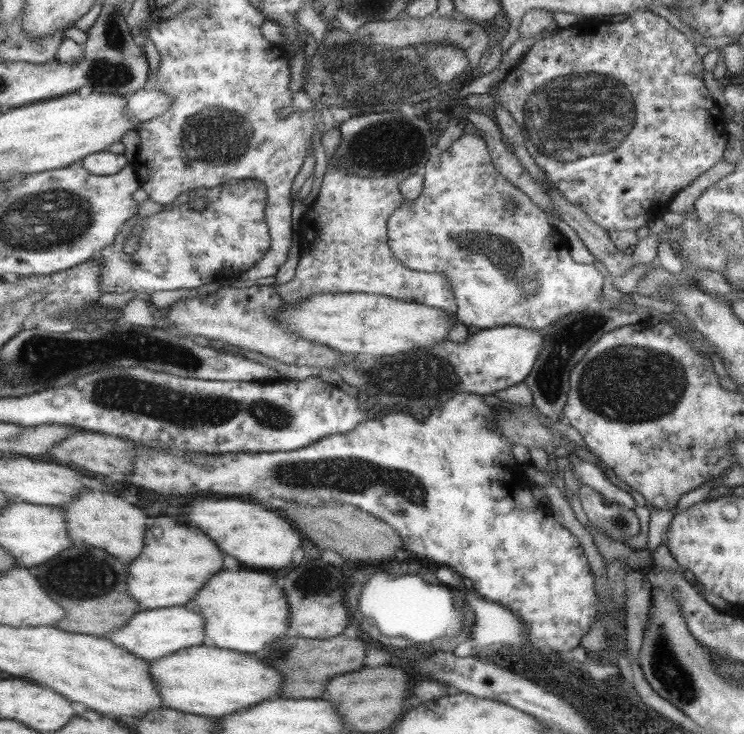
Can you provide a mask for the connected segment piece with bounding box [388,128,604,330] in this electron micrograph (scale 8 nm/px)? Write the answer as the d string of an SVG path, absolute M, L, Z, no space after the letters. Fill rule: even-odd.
M468 129L447 150L433 152L424 170L422 193L413 201L404 200L389 217L389 248L401 264L413 271L445 274L449 278L458 303L458 321L480 329L510 325L540 330L566 314L597 304L604 283L600 271L571 258L567 238L550 224L547 214L496 170L482 134ZM511 199L515 205L513 211L506 209ZM523 278L539 280L534 296L524 294Z

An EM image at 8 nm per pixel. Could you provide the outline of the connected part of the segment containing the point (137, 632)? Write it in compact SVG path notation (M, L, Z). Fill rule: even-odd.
M175 606L170 608L158 608L158 610L142 610L134 615L122 629L112 631L108 636L116 644L122 644L124 648L132 650L134 654L146 658L146 660L158 660L178 652L178 650L202 646L206 640L208 622L196 610L188 610L186 606Z

